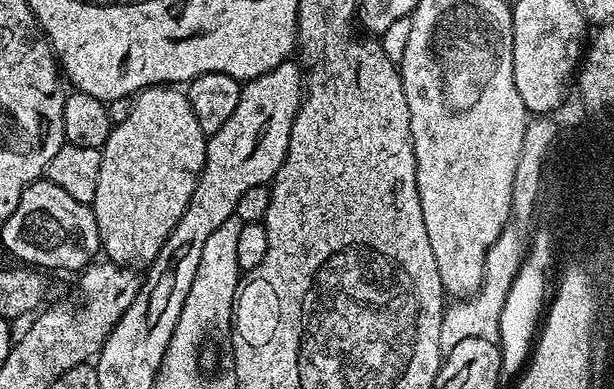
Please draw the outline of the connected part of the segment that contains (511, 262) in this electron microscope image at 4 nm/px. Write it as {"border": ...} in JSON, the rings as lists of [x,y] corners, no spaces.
{"border":[[[515,227],[505,229],[504,234],[496,240],[494,247],[486,255],[484,278],[477,292],[465,296],[447,306],[442,319],[442,331],[438,335],[441,354],[447,355],[462,343],[462,339],[481,337],[487,341],[498,342],[499,323],[501,322],[502,307],[505,306],[506,295],[510,292],[511,284],[518,275],[520,264],[526,252],[526,241],[520,238],[520,233]]]}

